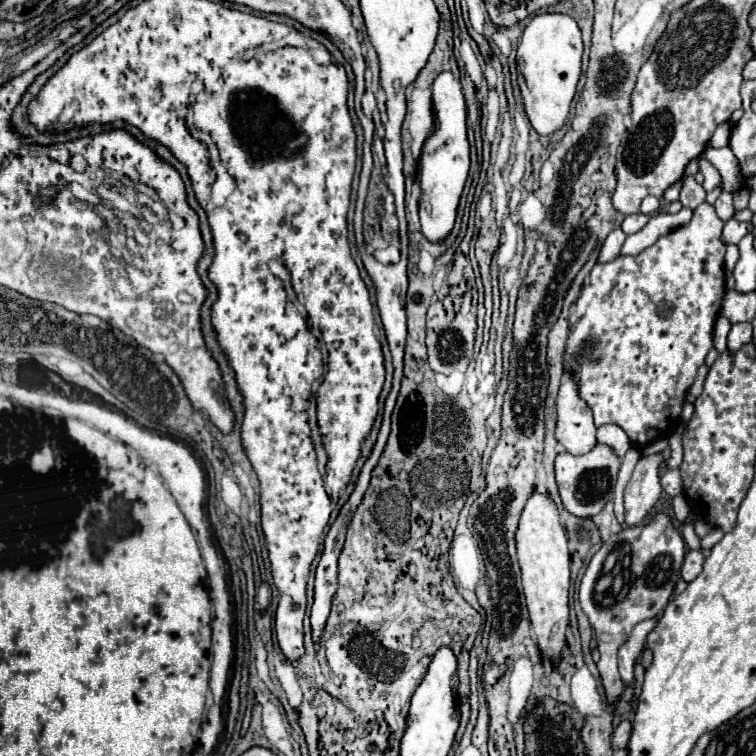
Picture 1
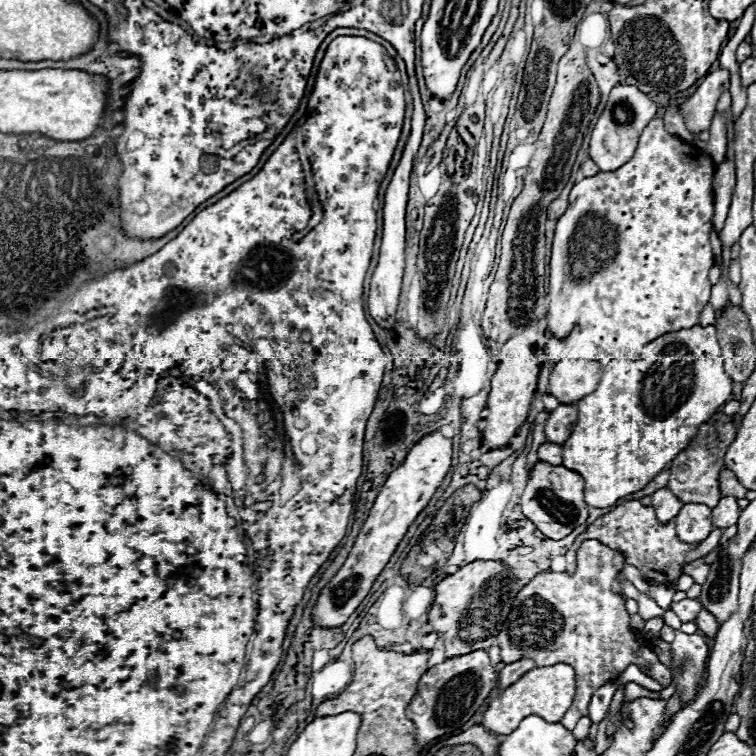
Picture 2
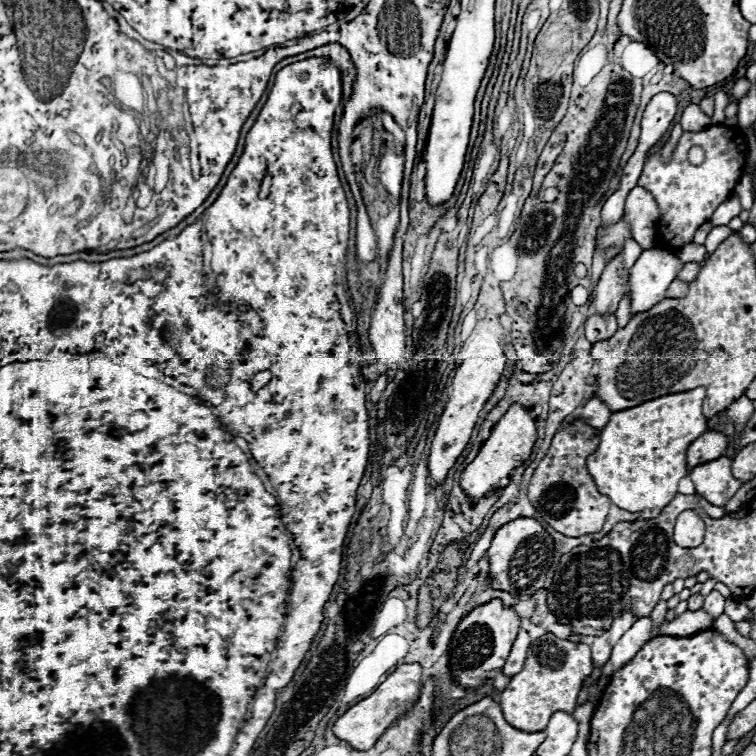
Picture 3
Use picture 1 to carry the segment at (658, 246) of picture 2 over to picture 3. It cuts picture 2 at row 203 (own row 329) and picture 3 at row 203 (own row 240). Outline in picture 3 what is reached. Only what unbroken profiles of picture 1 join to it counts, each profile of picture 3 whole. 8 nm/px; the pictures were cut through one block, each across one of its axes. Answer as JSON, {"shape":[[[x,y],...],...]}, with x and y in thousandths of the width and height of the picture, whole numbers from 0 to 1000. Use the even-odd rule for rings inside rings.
{"shape":[[[937,167],[937,172],[929,172],[926,177],[905,175],[886,212],[878,214],[873,201],[881,193],[881,188],[884,185],[876,185],[870,190],[870,198],[854,209],[852,225],[844,235],[844,246],[854,249],[873,275],[868,323],[878,331],[894,333],[889,328],[905,328],[907,323],[913,323],[918,307],[944,283],[944,278],[955,267],[966,262],[966,254],[971,251],[976,235],[981,233],[989,193],[987,180],[976,167]],[[915,193],[926,193],[934,204],[931,214],[923,220],[918,220],[911,212],[910,198]]]}

